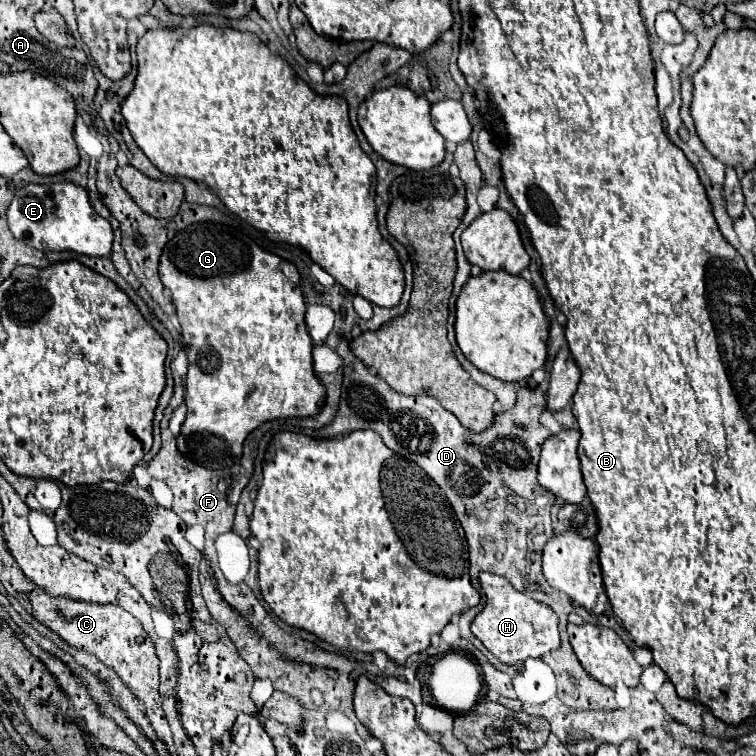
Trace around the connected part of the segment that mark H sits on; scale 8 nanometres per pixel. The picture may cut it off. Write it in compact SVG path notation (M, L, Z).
M481 572L479 584L487 596L487 602L471 622L471 632L495 658L499 658L503 664L517 664L527 658L541 658L545 652L559 646L557 614L547 604L517 592L509 580L491 572Z

